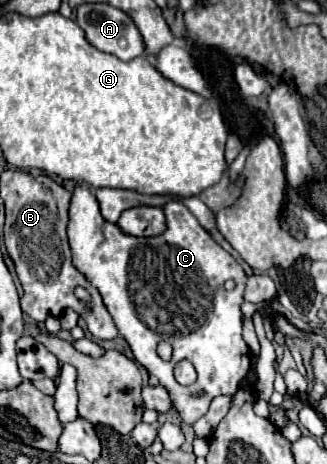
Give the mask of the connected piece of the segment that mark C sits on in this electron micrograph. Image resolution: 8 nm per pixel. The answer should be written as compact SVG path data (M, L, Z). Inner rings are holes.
M77 183L69 203L69 245L73 255L73 265L81 271L87 281L101 293L107 311L113 317L119 335L129 343L135 359L159 379L159 383L169 391L173 399L173 407L179 411L185 423L195 423L209 409L209 403L217 395L237 393L239 383L247 377L251 369L249 347L241 335L241 311L239 305L243 301L245 289L245 271L241 265L219 247L213 237L199 225L199 221L189 213L189 209L179 199L169 199L163 205L167 229L153 237L133 237L123 233L115 223L109 223L101 217L95 195L87 185ZM227 279L235 281L235 289L227 291L223 283ZM161 341L169 341L173 347L173 359L169 363L161 361L157 355L157 345ZM187 359L197 369L197 381L189 387L183 387L173 377L173 367L177 361Z

